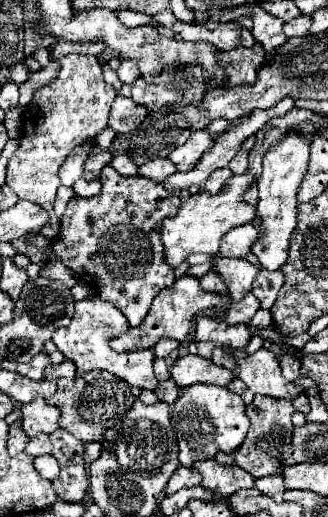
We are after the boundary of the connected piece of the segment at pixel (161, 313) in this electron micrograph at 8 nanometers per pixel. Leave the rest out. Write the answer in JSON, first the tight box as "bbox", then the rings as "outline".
{"bbox":[110,275,220,351],"outline":[[[184,275],[184,277],[176,279],[176,283],[172,287],[166,287],[156,295],[146,319],[136,329],[130,329],[128,333],[124,333],[120,337],[110,339],[110,347],[114,351],[136,351],[136,349],[150,349],[156,345],[156,341],[160,341],[164,337],[184,341],[188,335],[192,317],[196,317],[202,309],[208,309],[208,307],[220,307],[220,295],[202,291],[196,277]]]}

